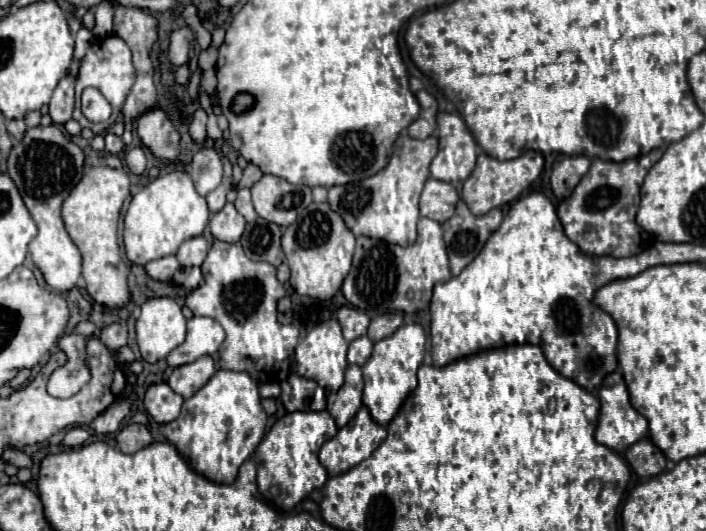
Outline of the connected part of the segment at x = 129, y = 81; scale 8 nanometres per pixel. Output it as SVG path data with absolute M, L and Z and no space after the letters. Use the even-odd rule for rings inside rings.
M112 34L112 36L106 36L106 38L96 38L96 40L90 44L90 48L88 48L88 52L86 52L86 56L84 56L82 64L80 64L80 72L78 72L78 80L76 80L76 108L74 108L74 120L78 120L82 128L90 128L90 130L94 130L96 134L102 134L108 126L114 124L116 116L120 114L122 104L124 104L124 100L126 100L126 96L128 96L132 84L134 84L134 78L136 78L136 72L134 72L132 54L130 54L130 48L126 46L126 42L124 42L120 36L114 36L114 34ZM88 86L98 88L98 90L104 94L104 98L110 102L110 106L112 106L112 116L110 116L108 122L92 124L90 120L84 118L84 114L82 114L82 110L80 110L80 94L82 94L82 90L88 88Z

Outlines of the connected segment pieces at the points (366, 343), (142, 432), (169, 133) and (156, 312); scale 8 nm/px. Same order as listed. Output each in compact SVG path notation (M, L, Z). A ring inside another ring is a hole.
M368 336L356 338L354 342L350 342L348 362L350 364L358 364L358 366L364 366L366 360L370 358L370 354L372 354L372 346L374 346L374 342Z
M130 424L126 426L120 434L118 434L118 448L126 454L132 454L148 444L154 442L154 436L150 434L150 430L144 424Z
M150 108L138 118L138 136L160 160L174 160L178 156L180 134L170 116L162 108Z
M150 298L142 304L142 314L136 322L136 338L140 354L146 362L156 364L158 360L164 360L176 346L184 342L186 334L186 318L182 314L182 308L172 298Z

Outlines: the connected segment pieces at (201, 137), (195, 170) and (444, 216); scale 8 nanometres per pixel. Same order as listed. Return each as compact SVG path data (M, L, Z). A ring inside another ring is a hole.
M198 106L198 110L192 116L190 122L190 136L194 138L194 142L204 142L206 140L206 112Z
M202 148L190 164L190 176L194 180L196 190L206 196L222 182L222 162L214 148Z
M428 178L420 196L420 214L442 224L454 214L456 202L458 192L450 182Z

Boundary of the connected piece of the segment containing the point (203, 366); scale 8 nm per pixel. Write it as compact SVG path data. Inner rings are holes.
M202 356L192 364L174 368L174 372L168 378L168 386L182 398L188 398L196 394L212 378L214 372L216 372L214 360L210 356Z

